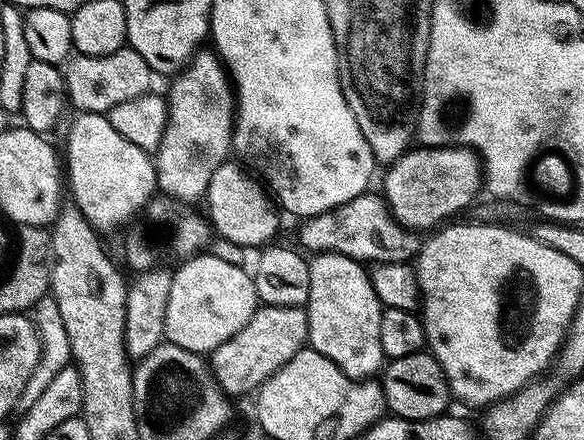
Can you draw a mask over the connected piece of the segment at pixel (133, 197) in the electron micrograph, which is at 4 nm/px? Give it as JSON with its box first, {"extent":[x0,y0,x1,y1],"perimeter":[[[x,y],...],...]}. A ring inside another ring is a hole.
{"extent":[63,113,157,232],"perimeter":[[[78,113],[69,126],[69,143],[63,146],[67,167],[67,190],[73,193],[72,205],[78,206],[99,232],[117,230],[132,223],[157,190],[157,167],[146,151],[135,148],[111,128],[104,114]]]}

